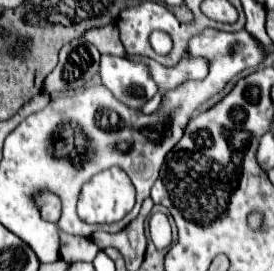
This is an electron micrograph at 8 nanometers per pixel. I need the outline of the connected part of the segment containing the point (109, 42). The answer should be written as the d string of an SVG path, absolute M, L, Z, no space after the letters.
M115 23L105 25L101 29L91 29L85 39L89 39L97 49L101 49L103 55L123 55L125 49L119 41L119 31L115 27Z

